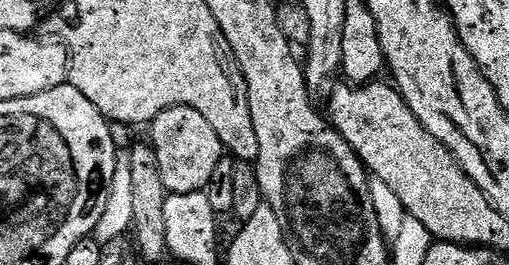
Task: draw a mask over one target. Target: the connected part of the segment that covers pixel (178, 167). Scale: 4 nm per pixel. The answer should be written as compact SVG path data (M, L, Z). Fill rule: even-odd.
M177 105L165 109L149 129L149 140L156 151L156 163L160 163L160 179L164 179L167 194L188 195L203 192L212 179L212 171L216 171L216 163L224 159L220 135L212 131L212 123L208 123L208 119L200 115L200 111Z

